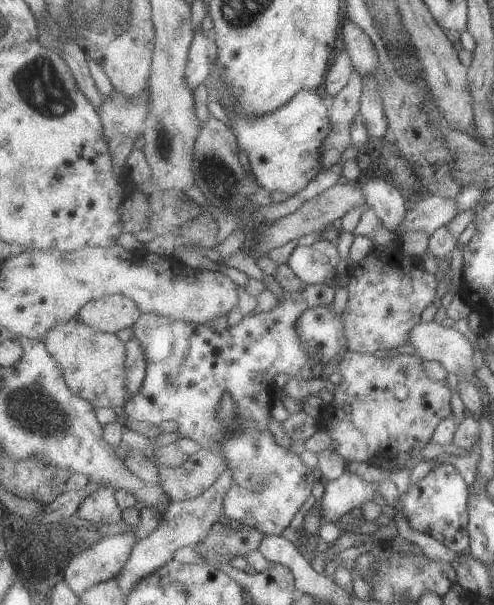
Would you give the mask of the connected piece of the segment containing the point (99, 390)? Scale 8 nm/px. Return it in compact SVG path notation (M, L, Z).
M77 315L77 318L51 329L45 341L49 351L61 363L67 383L73 391L77 391L77 395L89 400L96 408L126 407L132 399L127 387L127 343L117 335L97 331Z

